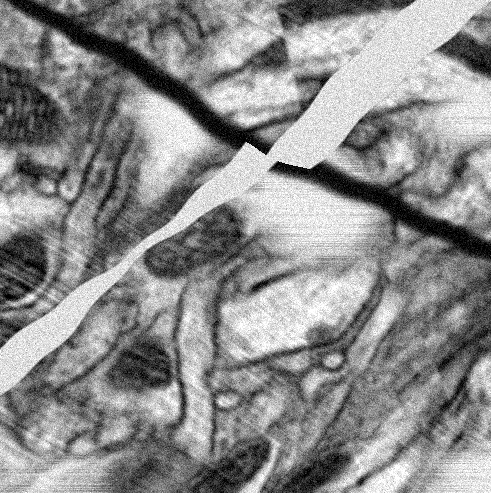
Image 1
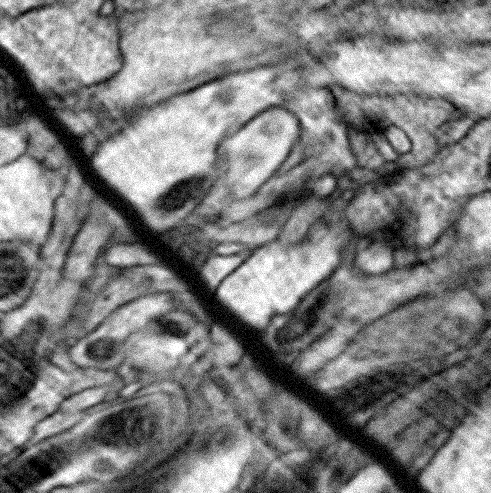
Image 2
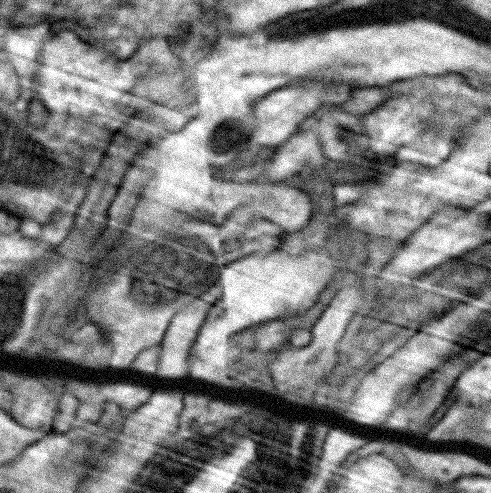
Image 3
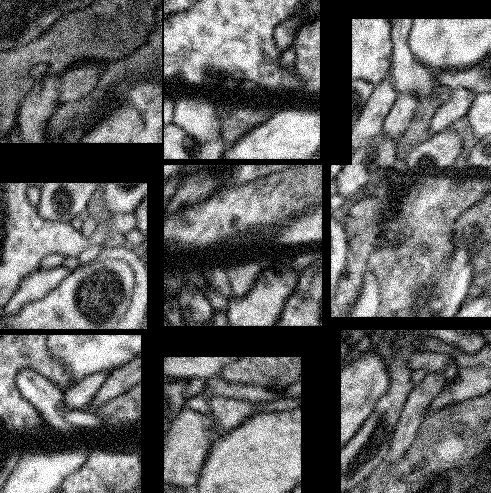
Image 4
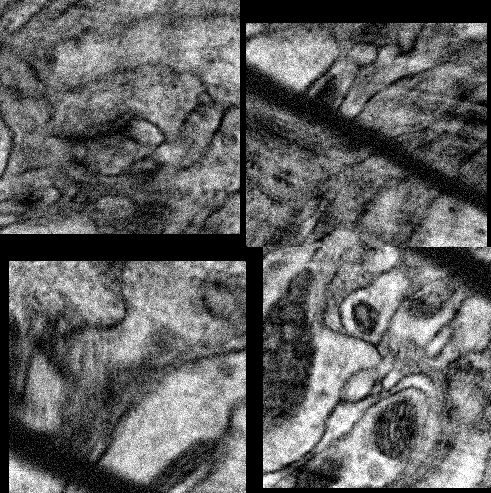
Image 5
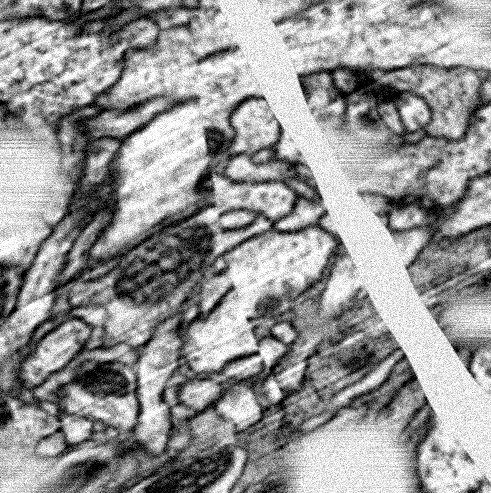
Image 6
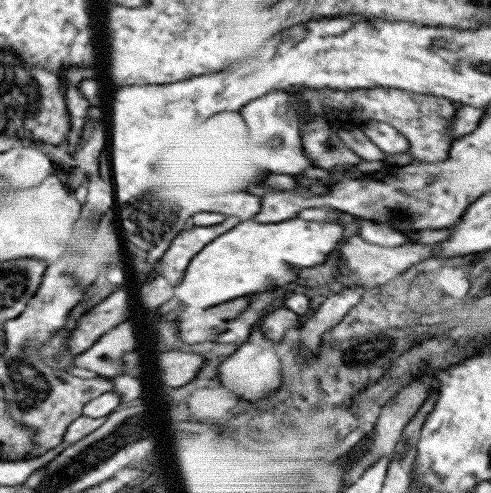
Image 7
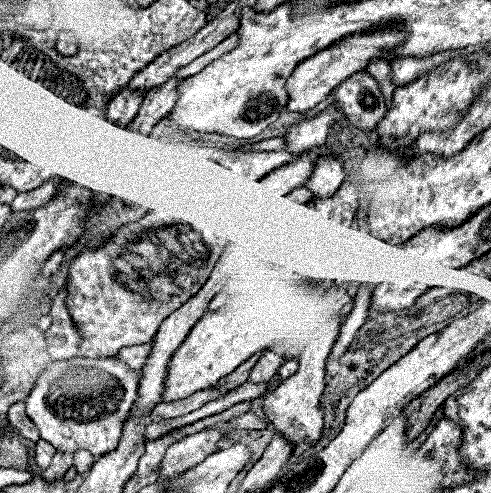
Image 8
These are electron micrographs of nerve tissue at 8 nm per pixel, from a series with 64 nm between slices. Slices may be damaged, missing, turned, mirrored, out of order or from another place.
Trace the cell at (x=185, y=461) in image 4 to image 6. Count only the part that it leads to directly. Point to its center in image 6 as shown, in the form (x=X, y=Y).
(x=212, y=291)

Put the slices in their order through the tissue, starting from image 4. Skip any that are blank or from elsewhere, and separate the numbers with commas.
4, 5, 2, 7, 6, 1, 3, 8

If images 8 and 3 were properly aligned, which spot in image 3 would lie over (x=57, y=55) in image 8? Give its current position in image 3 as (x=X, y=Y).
(x=29, y=129)

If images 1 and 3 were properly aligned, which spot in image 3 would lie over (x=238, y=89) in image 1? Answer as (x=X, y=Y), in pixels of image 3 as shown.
(x=254, y=53)

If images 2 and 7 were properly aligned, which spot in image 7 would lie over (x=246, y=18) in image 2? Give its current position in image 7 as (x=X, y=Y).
(x=203, y=33)

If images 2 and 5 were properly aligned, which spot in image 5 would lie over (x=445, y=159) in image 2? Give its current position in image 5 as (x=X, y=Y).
(x=205, y=150)

